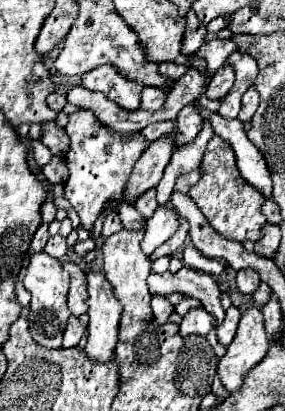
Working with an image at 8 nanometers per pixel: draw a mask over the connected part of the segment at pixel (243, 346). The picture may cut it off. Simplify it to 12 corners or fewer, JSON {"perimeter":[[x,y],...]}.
{"perimeter":[[259,308],[243,312],[217,374],[229,392],[269,350]]}

